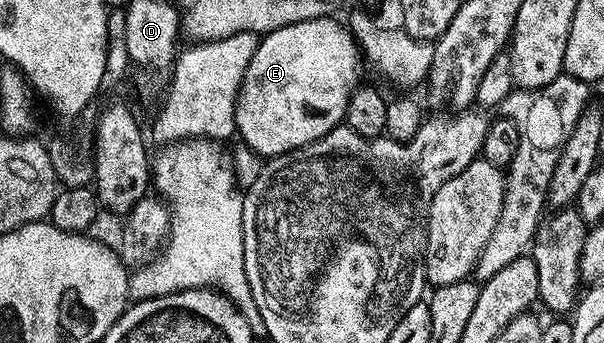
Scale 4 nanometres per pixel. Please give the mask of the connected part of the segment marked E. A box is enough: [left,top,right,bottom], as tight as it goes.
[236,17,362,159]

